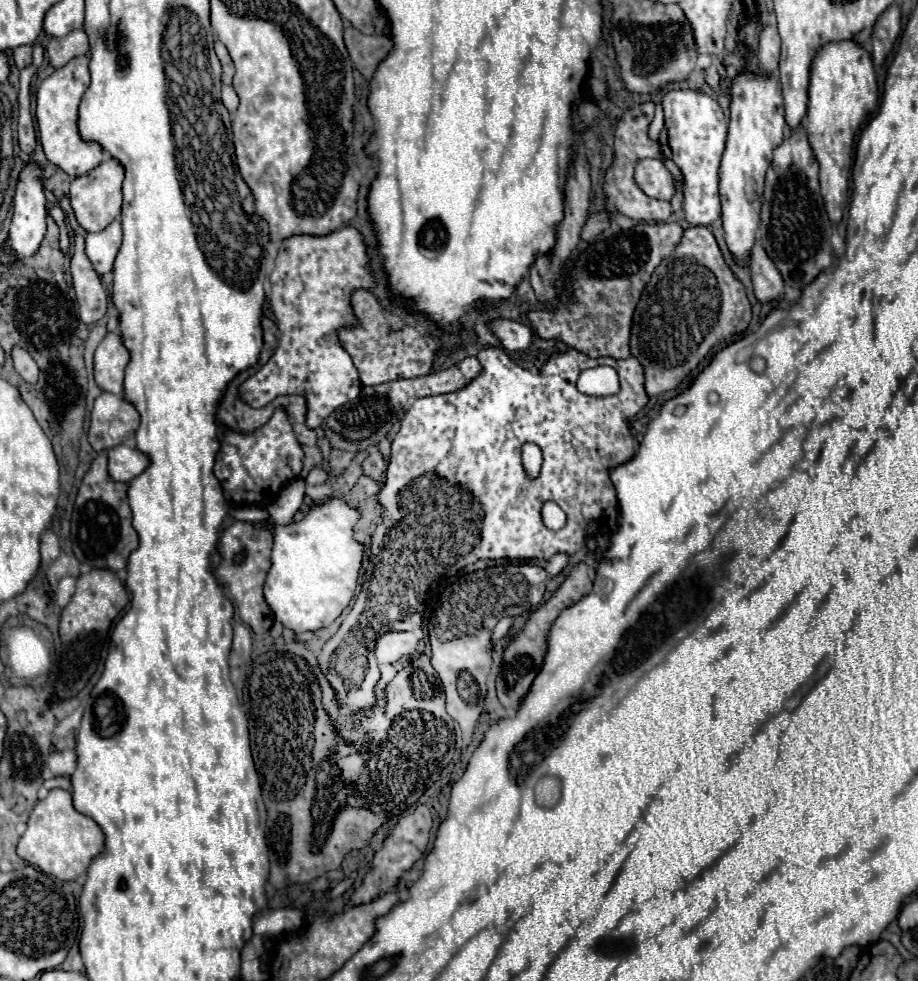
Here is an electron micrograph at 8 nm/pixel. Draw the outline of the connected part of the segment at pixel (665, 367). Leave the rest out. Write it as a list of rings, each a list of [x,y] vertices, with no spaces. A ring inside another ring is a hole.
[[[686,229],[674,253],[654,269],[632,317],[630,353],[644,367],[646,393],[660,395],[676,389],[716,343],[728,343],[732,333],[744,331],[750,317],[746,289],[726,265],[712,231]]]

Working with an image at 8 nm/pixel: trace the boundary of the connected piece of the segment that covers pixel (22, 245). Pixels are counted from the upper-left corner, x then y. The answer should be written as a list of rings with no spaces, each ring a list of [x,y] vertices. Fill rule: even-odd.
[[[28,161],[24,163],[18,175],[18,185],[16,185],[16,195],[14,195],[14,215],[12,215],[12,225],[10,225],[10,249],[14,249],[16,255],[28,257],[36,253],[46,233],[46,213],[48,211],[46,211],[44,187],[42,187],[42,167],[36,161]]]

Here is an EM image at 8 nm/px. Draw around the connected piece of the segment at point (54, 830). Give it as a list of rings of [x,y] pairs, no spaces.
[[[52,789],[36,803],[28,817],[28,829],[20,837],[16,853],[30,865],[38,867],[46,875],[62,881],[74,881],[86,873],[90,861],[104,849],[104,833],[98,823],[72,807],[72,795],[66,789]]]

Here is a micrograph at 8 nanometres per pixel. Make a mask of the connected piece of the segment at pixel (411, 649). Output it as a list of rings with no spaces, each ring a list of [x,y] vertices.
[[[390,631],[376,637],[378,663],[396,663],[400,657],[418,655],[418,635],[414,631]]]

